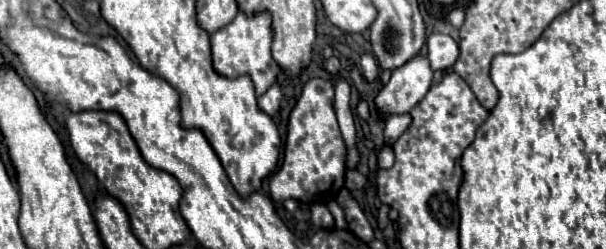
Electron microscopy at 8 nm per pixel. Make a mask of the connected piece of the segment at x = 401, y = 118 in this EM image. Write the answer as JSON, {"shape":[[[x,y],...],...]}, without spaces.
{"shape":[[[390,115],[386,119],[386,129],[384,129],[384,141],[386,145],[394,145],[394,141],[406,131],[410,125],[410,115]]]}

